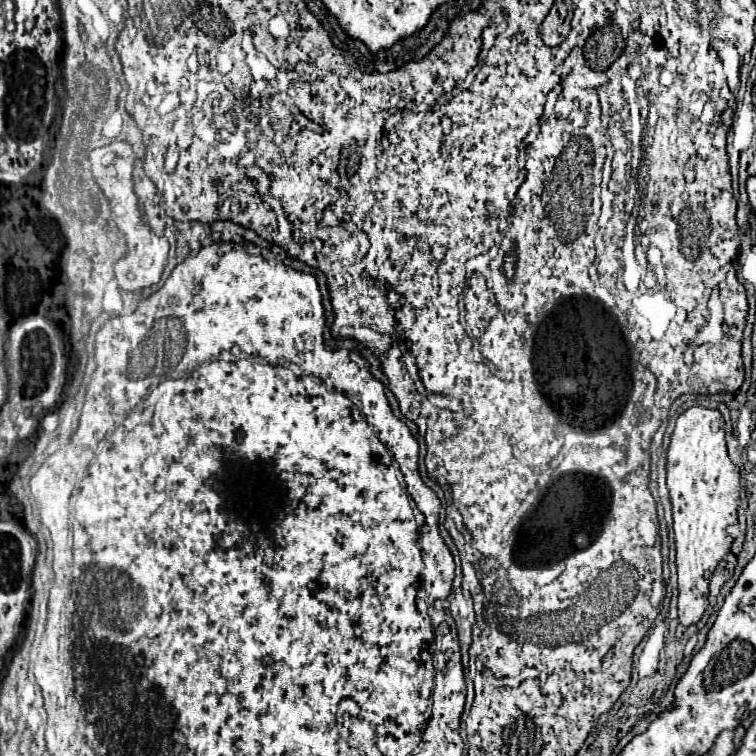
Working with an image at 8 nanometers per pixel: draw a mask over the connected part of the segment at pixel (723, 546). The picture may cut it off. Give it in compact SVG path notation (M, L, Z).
M693 406L675 424L667 450L667 488L673 506L673 530L679 574L679 622L691 626L707 608L707 586L715 566L731 548L727 526L737 522L741 480L727 456L723 416L719 410Z

